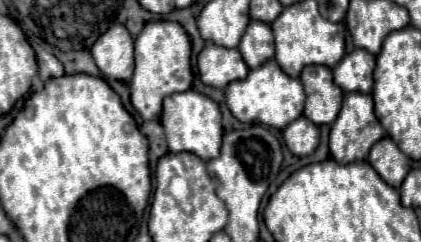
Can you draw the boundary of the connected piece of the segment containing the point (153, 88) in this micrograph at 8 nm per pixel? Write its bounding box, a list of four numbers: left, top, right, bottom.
[129,22,191,120]

